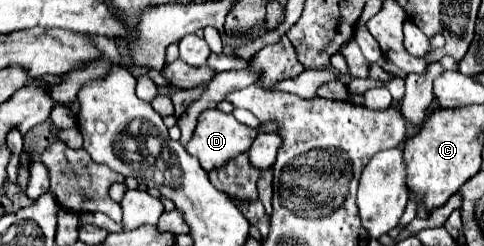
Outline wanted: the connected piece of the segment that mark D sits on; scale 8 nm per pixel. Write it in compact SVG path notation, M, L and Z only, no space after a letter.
M207 109L197 119L197 127L195 127L193 139L187 143L187 151L193 157L199 159L199 163L205 171L211 171L211 169L217 169L217 167L225 165L233 155L239 155L239 153L247 151L257 135L273 133L275 129L277 127L273 123L261 123L259 129L253 129L253 127L247 127L247 125L239 123L231 113L223 113L219 109Z

